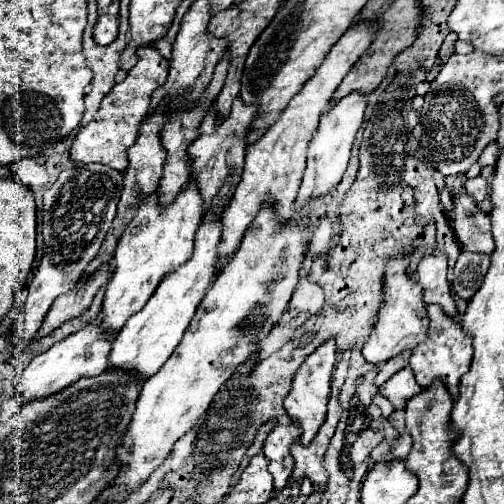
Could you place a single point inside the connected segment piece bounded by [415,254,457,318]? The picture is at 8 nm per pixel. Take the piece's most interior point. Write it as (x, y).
(431, 271)

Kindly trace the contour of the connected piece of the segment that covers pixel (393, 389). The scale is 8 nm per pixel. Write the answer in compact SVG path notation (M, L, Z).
M411 366L399 370L393 378L387 380L385 386L381 386L381 394L383 394L391 404L395 404L395 408L405 408L405 404L407 404L413 396L417 396L421 390L423 390L423 388L417 384Z

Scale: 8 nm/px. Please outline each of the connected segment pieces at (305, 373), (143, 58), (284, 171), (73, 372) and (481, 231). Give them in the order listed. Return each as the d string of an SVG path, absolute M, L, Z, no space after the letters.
M327 340L325 344L321 344L299 368L299 372L295 374L293 386L291 386L291 394L285 398L285 410L287 416L291 418L293 424L297 424L303 430L301 442L307 446L313 442L313 438L317 436L319 428L325 422L327 416L327 400L331 394L331 372L335 366L335 358L337 358L337 348L333 340Z
M141 46L137 50L137 56L139 56L137 64L127 72L123 82L115 84L113 90L103 98L97 118L93 118L93 122L89 122L87 126L79 128L71 148L73 162L83 162L83 164L99 162L113 166L121 172L129 166L127 148L133 146L133 142L137 140L137 130L141 118L145 118L145 110L149 110L151 94L165 84L169 74L169 62L161 54L157 54L157 50L153 50L151 46Z
M361 22L361 24L351 26L337 40L333 50L327 54L327 58L319 66L317 74L289 102L287 110L271 126L271 130L267 130L265 136L259 142L247 146L247 150L245 150L245 170L243 170L241 182L239 182L239 186L235 190L233 200L229 202L229 206L223 210L223 216L221 216L223 230L221 230L221 242L219 242L219 248L217 248L217 254L219 254L217 272L221 272L225 268L225 264L233 258L233 254L237 252L247 228L251 226L251 222L255 220L257 212L261 210L261 206L265 202L275 204L279 224L285 224L287 220L291 220L293 202L297 198L297 190L299 190L301 176L303 176L303 170L305 170L307 146L309 146L309 142L313 138L313 132L317 130L319 118L327 112L333 92L343 82L343 78L347 76L351 66L369 48L369 44L373 40L373 30L377 30L375 22Z
M89 324L89 326L81 328L77 334L71 334L69 338L57 342L47 352L35 356L15 384L19 404L57 394L57 392L65 390L67 386L75 384L79 378L99 376L107 368L107 356L109 356L111 344L113 344L113 340L105 338L105 330L101 330L101 326Z
M463 194L453 200L453 232L463 248L473 248L481 254L493 252L493 236L489 216L483 214L477 202Z

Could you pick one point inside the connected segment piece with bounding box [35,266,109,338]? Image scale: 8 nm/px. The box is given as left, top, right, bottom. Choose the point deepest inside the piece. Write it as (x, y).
(72, 305)

